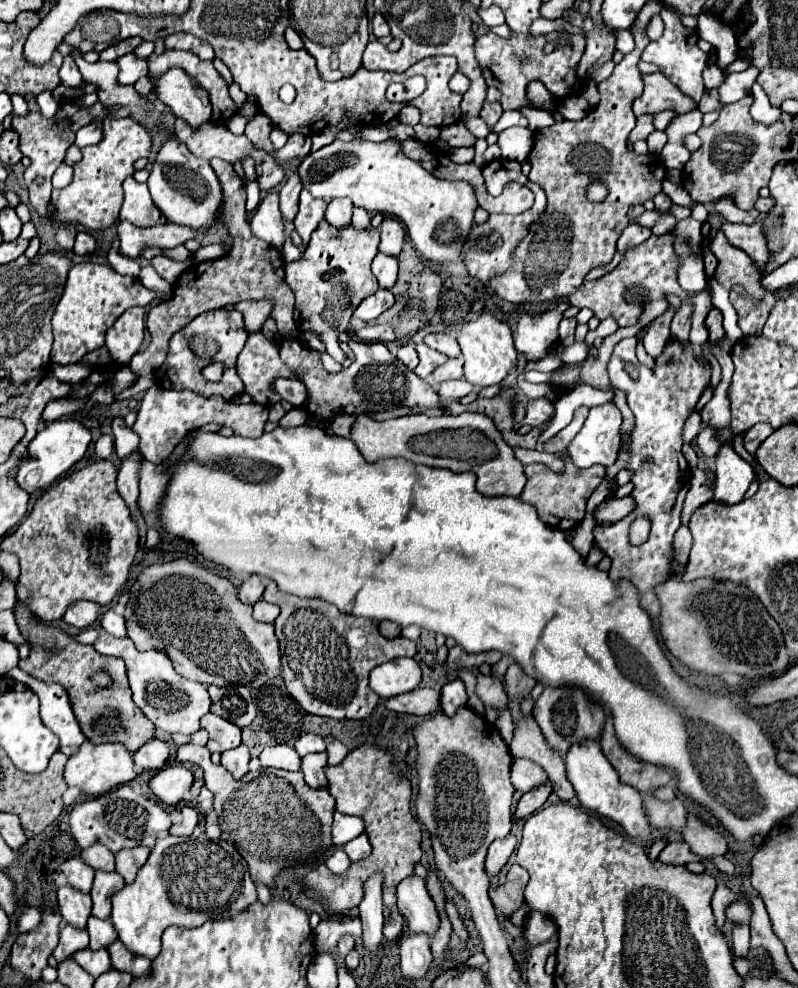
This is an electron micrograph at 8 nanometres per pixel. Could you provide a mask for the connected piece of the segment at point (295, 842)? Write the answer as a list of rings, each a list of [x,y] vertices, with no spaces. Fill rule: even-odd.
[[[194,744],[178,746],[176,760],[198,764],[204,770],[206,788],[214,794],[214,812],[218,814],[222,838],[248,862],[254,882],[272,886],[274,876],[280,870],[290,868],[290,864],[316,864],[320,856],[334,850],[330,836],[336,802],[328,788],[306,786],[300,772],[268,768],[258,774],[246,774],[242,780],[234,780],[230,772],[210,760],[210,752],[204,746]]]

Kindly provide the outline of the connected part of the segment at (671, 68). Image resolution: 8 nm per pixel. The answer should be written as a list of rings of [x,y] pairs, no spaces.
[[[664,8],[664,10],[660,12],[660,16],[662,16],[662,20],[664,20],[664,34],[662,34],[658,40],[654,40],[654,42],[650,42],[650,44],[646,46],[646,50],[644,50],[644,54],[642,54],[642,60],[656,64],[658,70],[660,70],[672,84],[676,84],[676,86],[682,90],[682,94],[686,94],[686,96],[692,98],[694,102],[700,102],[700,98],[702,98],[702,94],[704,94],[704,90],[706,90],[706,88],[704,88],[704,82],[702,82],[702,70],[704,70],[704,66],[708,64],[708,56],[698,48],[698,44],[696,44],[698,38],[694,38],[694,42],[690,40],[690,32],[682,26],[678,12],[674,12],[674,10],[670,10],[670,8]]]

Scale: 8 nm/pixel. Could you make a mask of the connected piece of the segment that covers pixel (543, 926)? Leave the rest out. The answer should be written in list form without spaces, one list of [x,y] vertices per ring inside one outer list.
[[[530,912],[524,920],[524,938],[530,946],[538,946],[548,942],[556,934],[552,920],[542,912]]]

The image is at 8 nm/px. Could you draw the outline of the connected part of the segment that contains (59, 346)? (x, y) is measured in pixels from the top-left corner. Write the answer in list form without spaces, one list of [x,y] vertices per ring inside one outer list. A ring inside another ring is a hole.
[[[92,262],[74,264],[68,272],[68,282],[66,282],[64,294],[54,310],[54,318],[58,318],[60,324],[56,326],[56,332],[54,332],[54,346],[50,352],[52,362],[60,364],[60,366],[80,362],[88,352],[104,346],[108,328],[128,308],[148,306],[154,300],[164,302],[164,300],[170,300],[172,294],[174,294],[174,284],[172,284],[170,294],[158,294],[154,290],[144,288],[138,278],[132,278],[132,276],[122,278],[122,274],[118,274],[110,266],[92,264]],[[122,282],[124,282],[124,288],[122,288]]]

